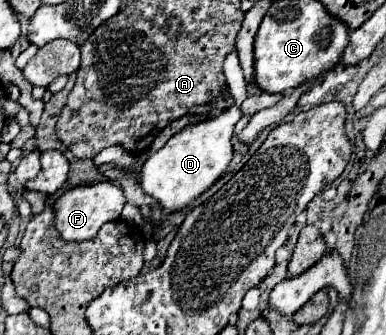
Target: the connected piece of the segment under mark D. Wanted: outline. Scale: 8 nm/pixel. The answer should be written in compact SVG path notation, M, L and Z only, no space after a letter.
M236 50L232 54L228 54L228 60L224 62L224 76L226 76L228 88L236 100L234 106L216 118L208 118L200 124L180 130L156 154L152 154L144 164L144 170L140 176L140 186L144 188L144 192L148 196L156 198L162 204L162 208L166 208L166 210L178 210L178 208L188 206L194 198L198 198L202 192L206 192L220 178L220 174L232 160L234 150L232 150L230 138L234 134L236 122L242 118L242 112L238 110L238 106L248 96L244 72L240 68Z

